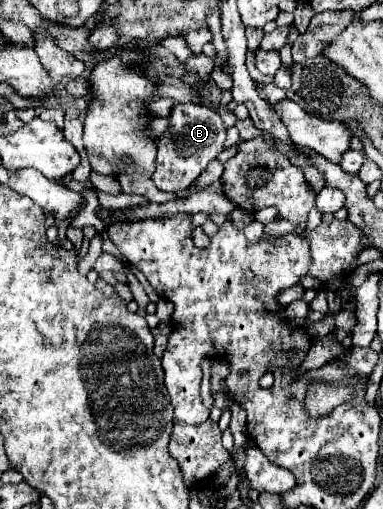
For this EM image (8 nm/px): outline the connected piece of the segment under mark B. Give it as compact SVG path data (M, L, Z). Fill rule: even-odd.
M173 104L167 132L157 138L157 158L151 174L153 184L163 192L187 190L201 176L207 164L215 160L219 152L223 152L225 132L227 130L217 112L197 104Z

